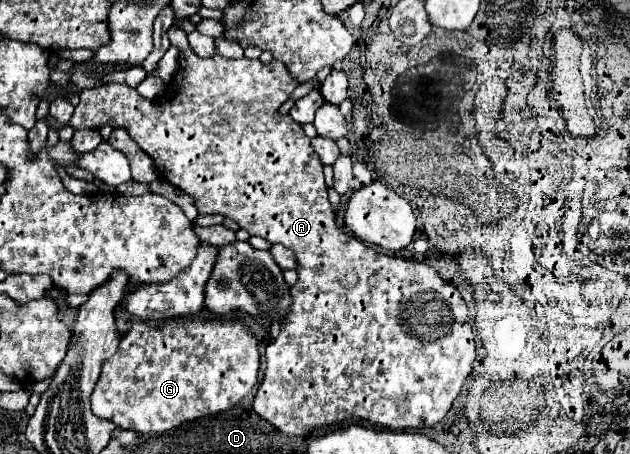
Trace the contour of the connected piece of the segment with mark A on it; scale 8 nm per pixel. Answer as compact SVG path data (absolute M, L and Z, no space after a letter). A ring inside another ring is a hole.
M173 26L169 28L169 40L173 46L180 50L178 61L178 71L173 82L172 88L167 90L167 96L161 96L157 100L145 100L135 88L126 84L105 83L92 89L85 89L80 94L80 102L75 108L75 114L69 120L69 126L73 130L85 130L85 128L103 128L103 126L113 126L113 128L125 128L129 136L137 142L137 146L147 152L161 178L173 184L175 188L183 190L189 194L197 206L199 214L223 214L227 218L233 218L243 230L247 230L251 236L261 236L269 240L271 244L283 244L285 248L291 248L297 256L299 262L299 282L291 288L293 296L293 306L291 314L287 316L283 330L267 346L265 354L265 374L263 382L255 394L253 400L253 410L265 418L269 424L273 424L277 430L281 430L287 436L309 436L311 430L325 428L331 424L345 424L349 420L367 420L371 424L379 424L389 430L405 430L405 428L429 428L445 418L449 412L453 400L461 394L461 388L467 380L467 376L473 372L473 362L475 362L475 334L471 330L471 318L467 304L463 302L459 290L445 282L431 266L423 262L413 262L405 258L391 258L385 254L375 252L373 246L357 240L351 234L345 234L337 222L335 222L335 212L331 210L331 204L327 200L327 188L323 180L323 166L319 162L319 156L311 148L311 140L305 136L303 126L297 124L289 114L279 114L279 108L285 100L291 98L291 92L299 86L297 80L289 74L289 70L279 62L271 60L269 64L263 64L261 60L249 60L249 58L223 58L223 56L213 56L213 58L198 57L189 46L187 34ZM417 300L417 308L403 308L405 304L411 304Z

